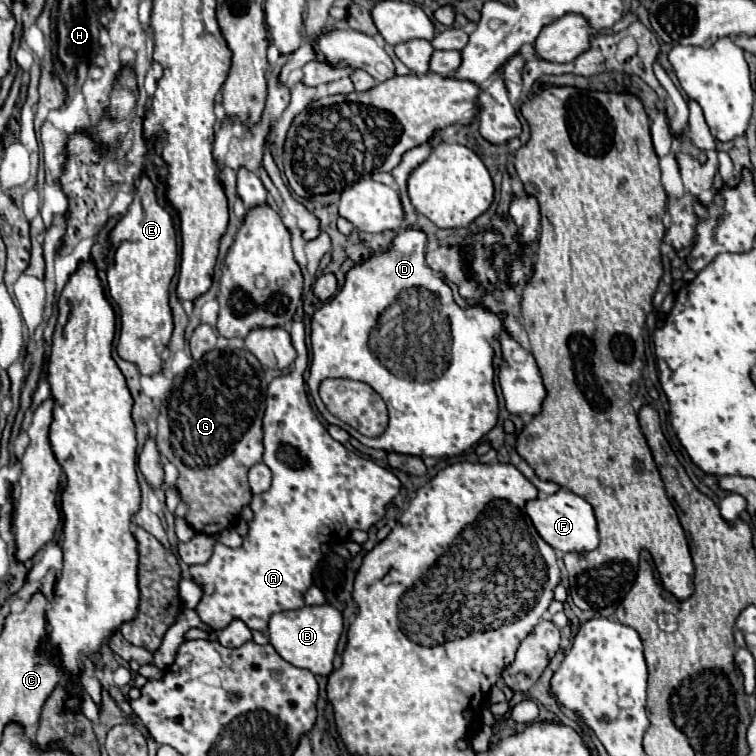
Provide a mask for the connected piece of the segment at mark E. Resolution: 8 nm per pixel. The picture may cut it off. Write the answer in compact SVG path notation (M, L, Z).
M142 174L142 178L136 184L134 200L130 204L130 210L122 216L118 226L110 234L112 240L112 256L108 260L108 288L110 296L120 308L120 340L116 346L116 352L122 360L132 362L142 376L156 376L162 374L162 352L168 346L168 340L174 330L172 322L172 308L170 308L170 282L176 272L176 258L178 258L178 246L176 246L176 232L172 226L170 214L158 206L154 184L148 176Z

